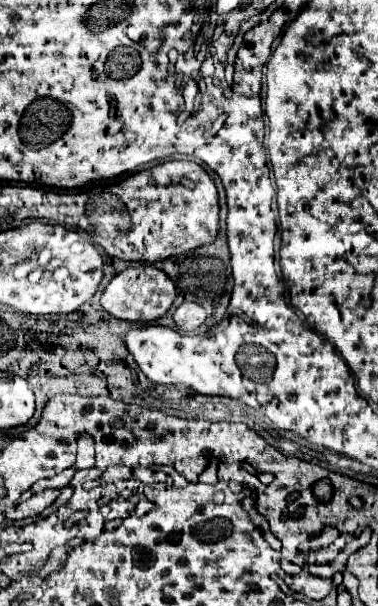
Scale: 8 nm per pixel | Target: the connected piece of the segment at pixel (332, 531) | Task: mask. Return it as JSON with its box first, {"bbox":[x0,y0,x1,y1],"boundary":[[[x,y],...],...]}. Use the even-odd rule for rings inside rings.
{"bbox":[313,527,340,544],"boundary":[[[324,527],[321,533],[314,537],[313,544],[330,544],[332,540],[336,540],[340,535],[340,532],[335,527]]]}

